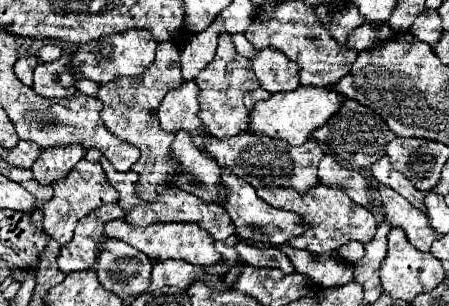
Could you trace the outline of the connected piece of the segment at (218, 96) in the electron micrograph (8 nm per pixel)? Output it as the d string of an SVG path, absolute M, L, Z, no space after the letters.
M231 34L219 36L219 46L217 46L213 62L199 72L195 82L201 90L199 92L199 106L201 106L199 118L203 120L203 124L211 136L215 136L219 140L227 140L227 138L237 136L247 130L249 110L243 104L243 94L253 88L259 88L259 82L253 76L253 70L249 68L249 60L243 58L235 50L235 44L231 42Z

